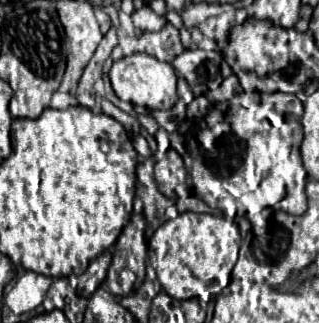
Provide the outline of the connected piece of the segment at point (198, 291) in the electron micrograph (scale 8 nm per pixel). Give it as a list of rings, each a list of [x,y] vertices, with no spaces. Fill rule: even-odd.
[[[181,213],[171,221],[165,221],[149,239],[149,263],[157,271],[157,279],[163,285],[165,293],[173,299],[211,299],[221,289],[225,289],[230,283],[231,269],[237,263],[241,236],[239,227],[231,221],[225,221],[219,215],[207,215],[207,213]]]

